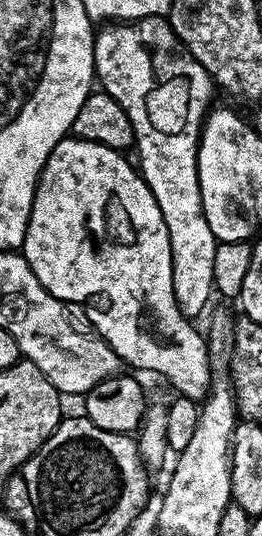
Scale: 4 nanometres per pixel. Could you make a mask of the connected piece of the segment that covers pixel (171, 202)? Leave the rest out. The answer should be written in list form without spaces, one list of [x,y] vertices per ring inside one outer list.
[[[165,17],[138,18],[134,22],[103,26],[106,27],[99,29],[94,36],[96,82],[108,96],[112,96],[112,100],[116,100],[116,104],[120,104],[120,108],[124,108],[124,112],[128,112],[128,120],[132,120],[134,146],[138,150],[137,165],[152,196],[156,196],[156,204],[160,204],[160,212],[168,228],[172,248],[172,292],[182,315],[194,320],[197,319],[198,306],[204,305],[210,294],[215,293],[212,263],[216,260],[219,241],[212,236],[212,228],[208,228],[208,220],[202,211],[198,183],[198,141],[203,122],[212,106],[210,97],[216,91],[216,83],[192,55],[184,52],[181,40],[174,35],[174,29]]]

